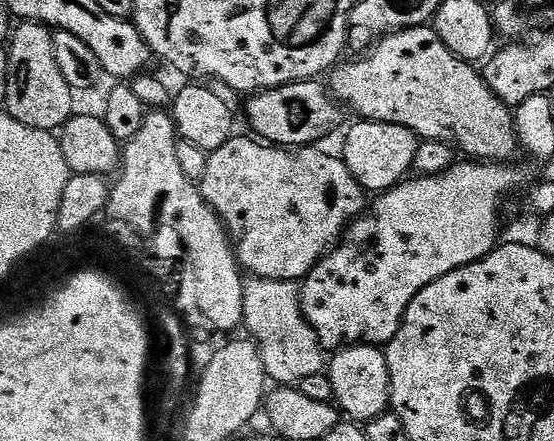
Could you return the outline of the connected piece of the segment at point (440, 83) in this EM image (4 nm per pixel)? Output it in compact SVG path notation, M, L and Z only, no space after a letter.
M432 26L412 27L385 36L368 57L357 61L353 67L345 71L334 70L331 75L331 91L348 110L350 107L358 111L362 120L403 125L422 140L444 143L457 153L462 151L466 160L505 165L519 151L515 115L504 101L495 97L485 82L484 74L477 69L474 64L464 63L455 57L455 53L443 45Z

